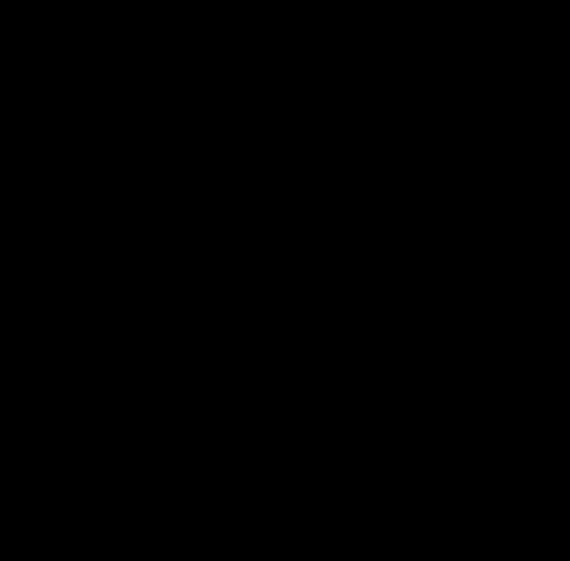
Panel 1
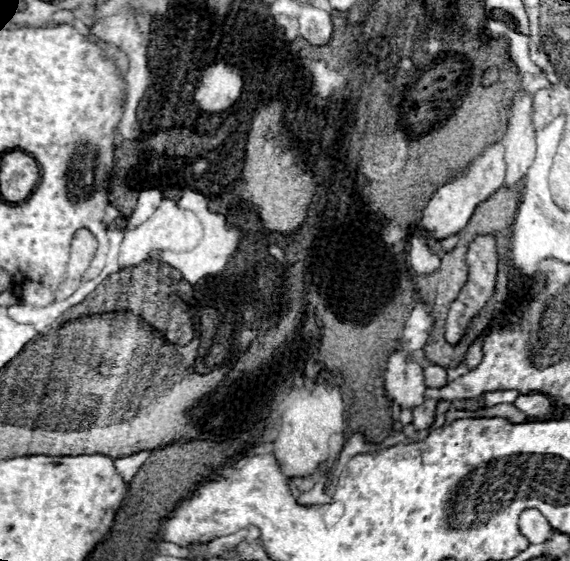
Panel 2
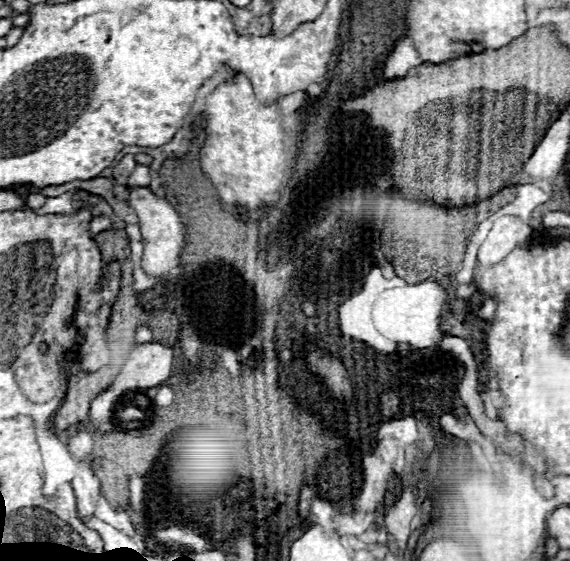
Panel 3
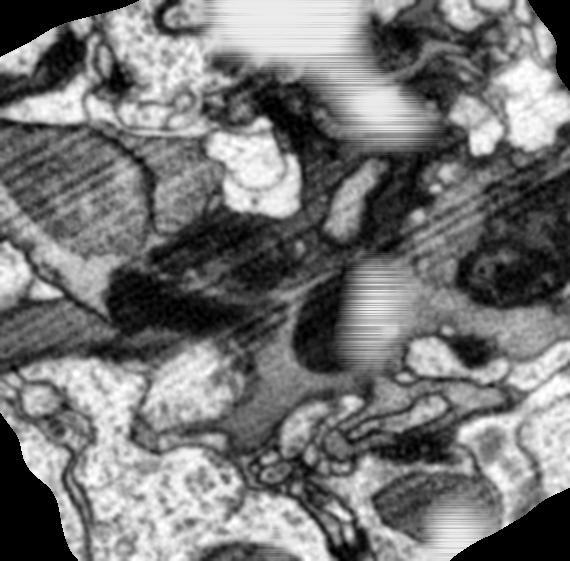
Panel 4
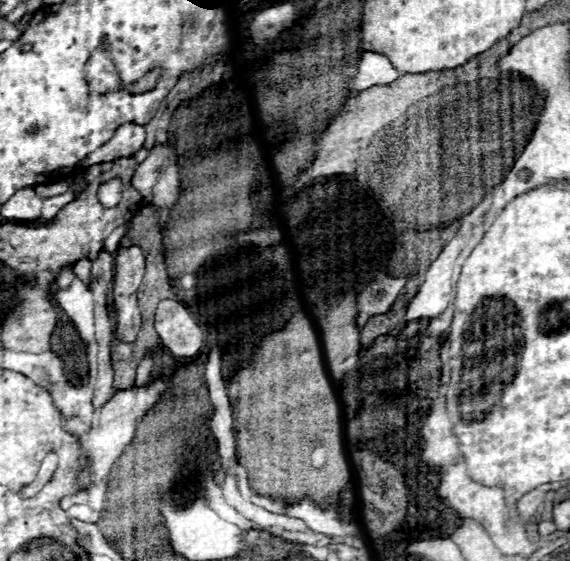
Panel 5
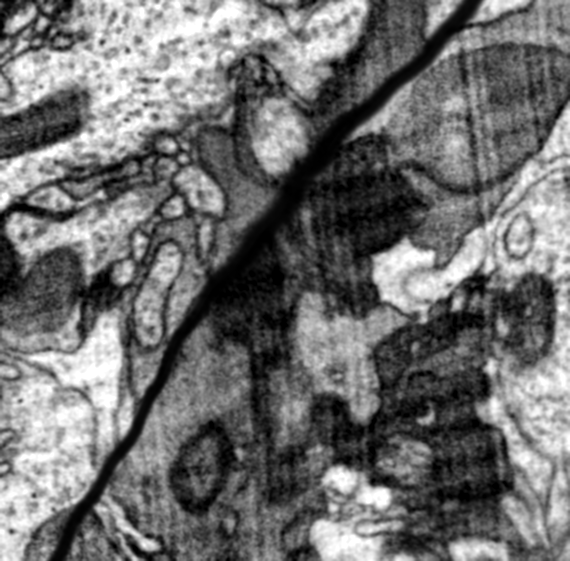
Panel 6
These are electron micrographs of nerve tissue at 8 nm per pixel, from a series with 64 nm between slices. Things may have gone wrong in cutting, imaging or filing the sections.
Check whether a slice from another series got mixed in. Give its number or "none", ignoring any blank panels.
none

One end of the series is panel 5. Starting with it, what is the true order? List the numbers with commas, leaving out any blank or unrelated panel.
5, 6, 2, 4, 3

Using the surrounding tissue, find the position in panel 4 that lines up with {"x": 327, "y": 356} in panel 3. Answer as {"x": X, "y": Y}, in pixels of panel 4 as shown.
{"x": 338, "y": 204}

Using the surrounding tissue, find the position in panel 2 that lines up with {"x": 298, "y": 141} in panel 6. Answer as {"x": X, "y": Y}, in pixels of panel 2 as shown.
{"x": 296, "y": 425}

